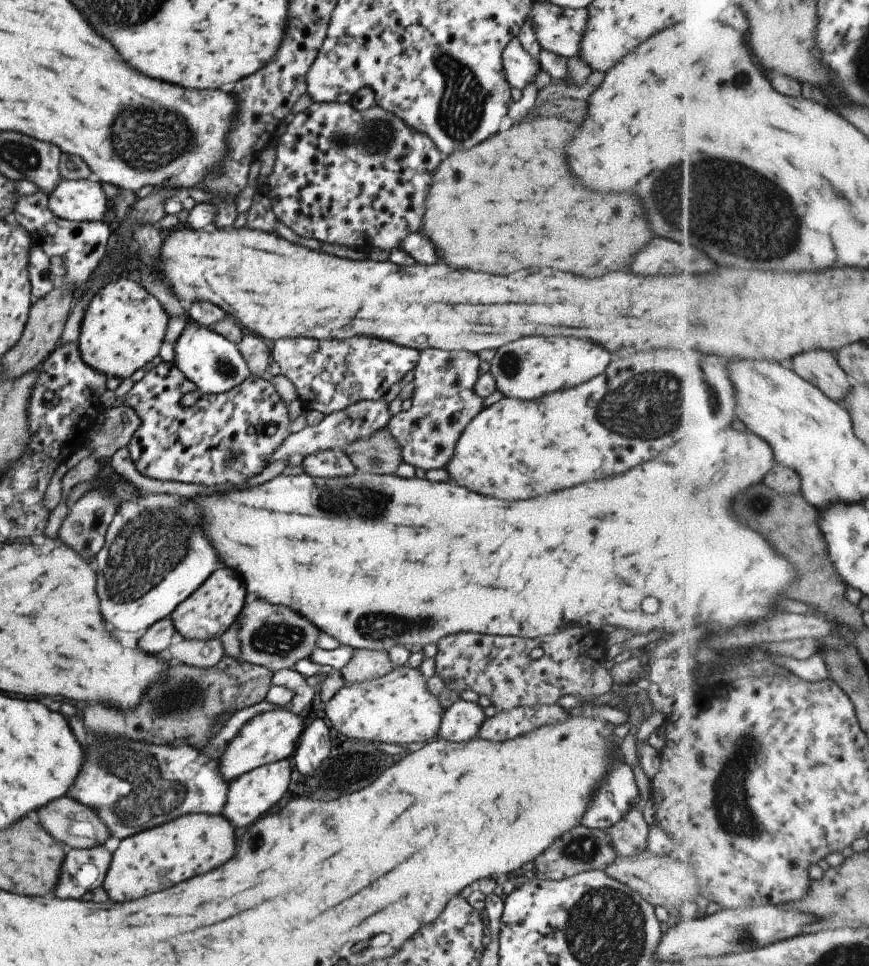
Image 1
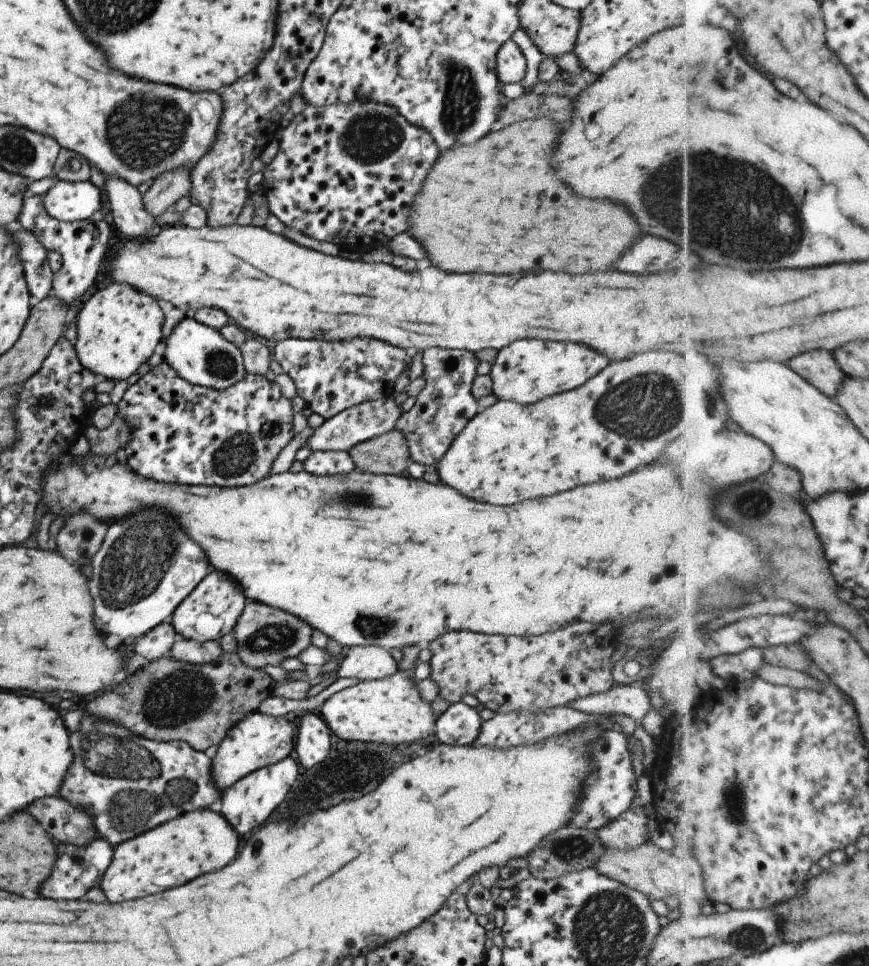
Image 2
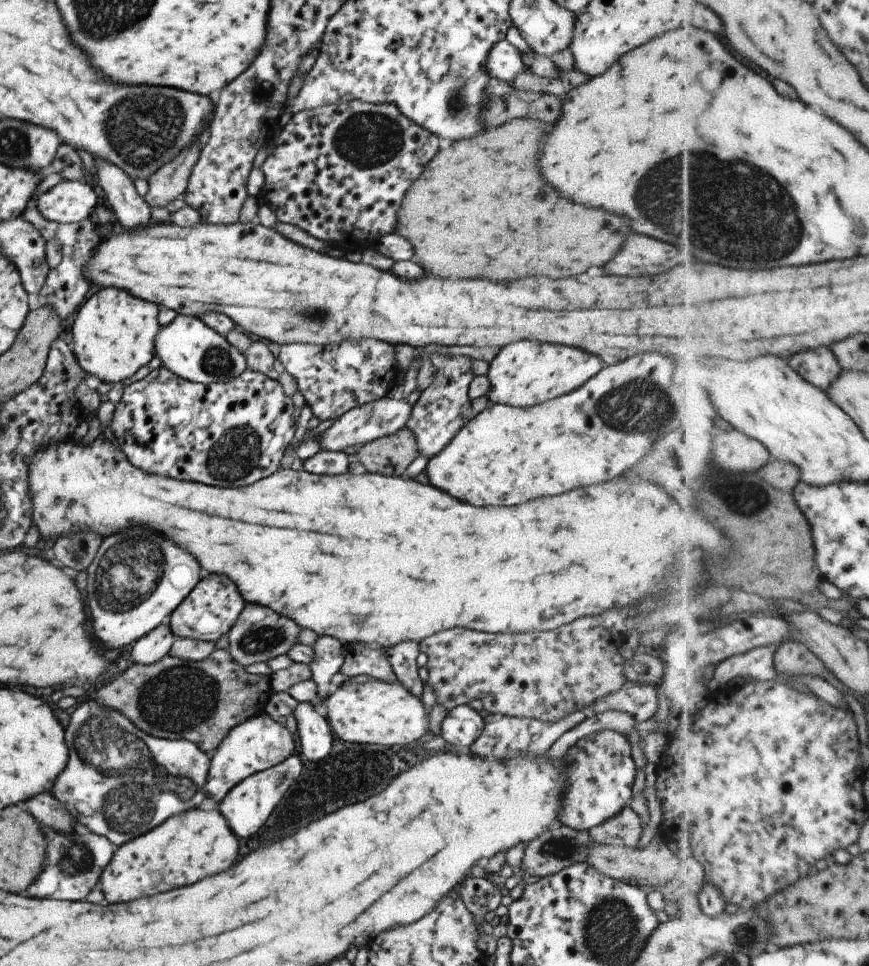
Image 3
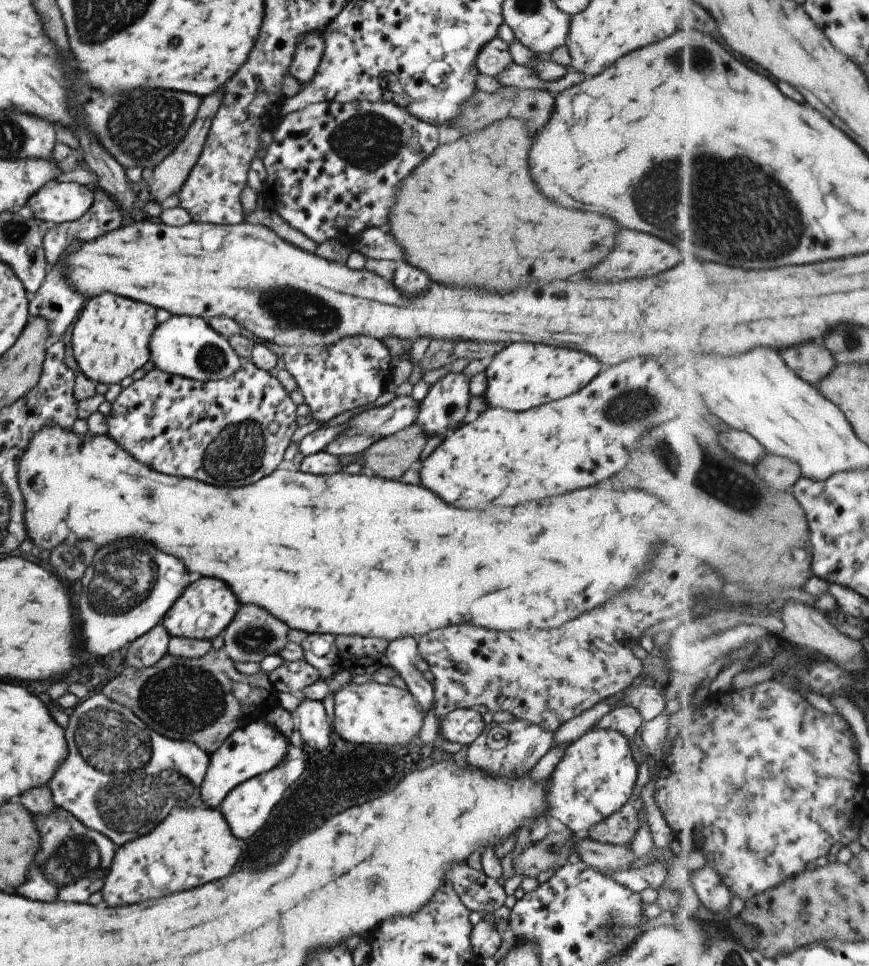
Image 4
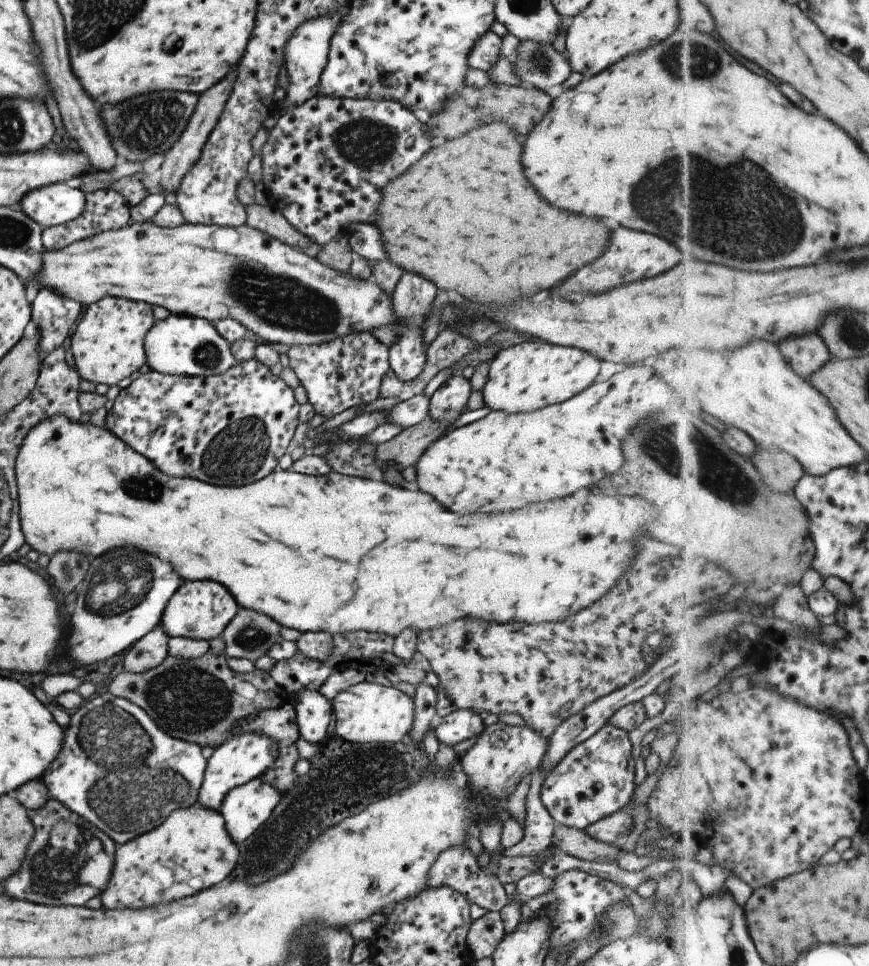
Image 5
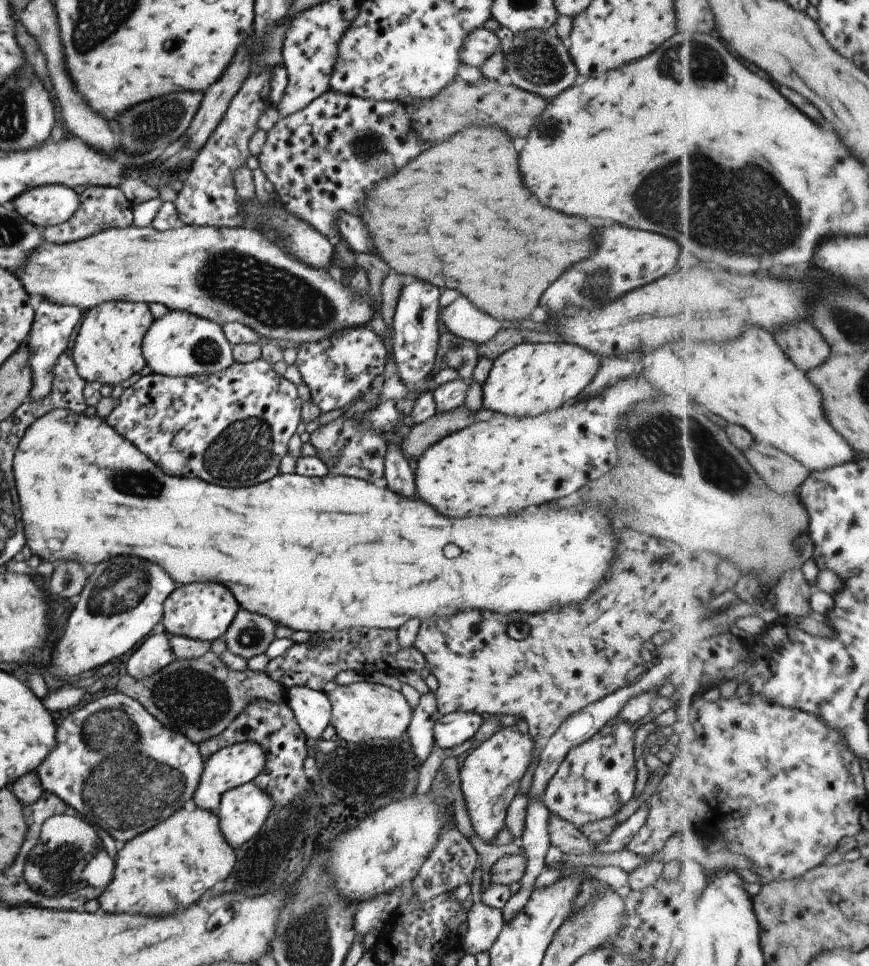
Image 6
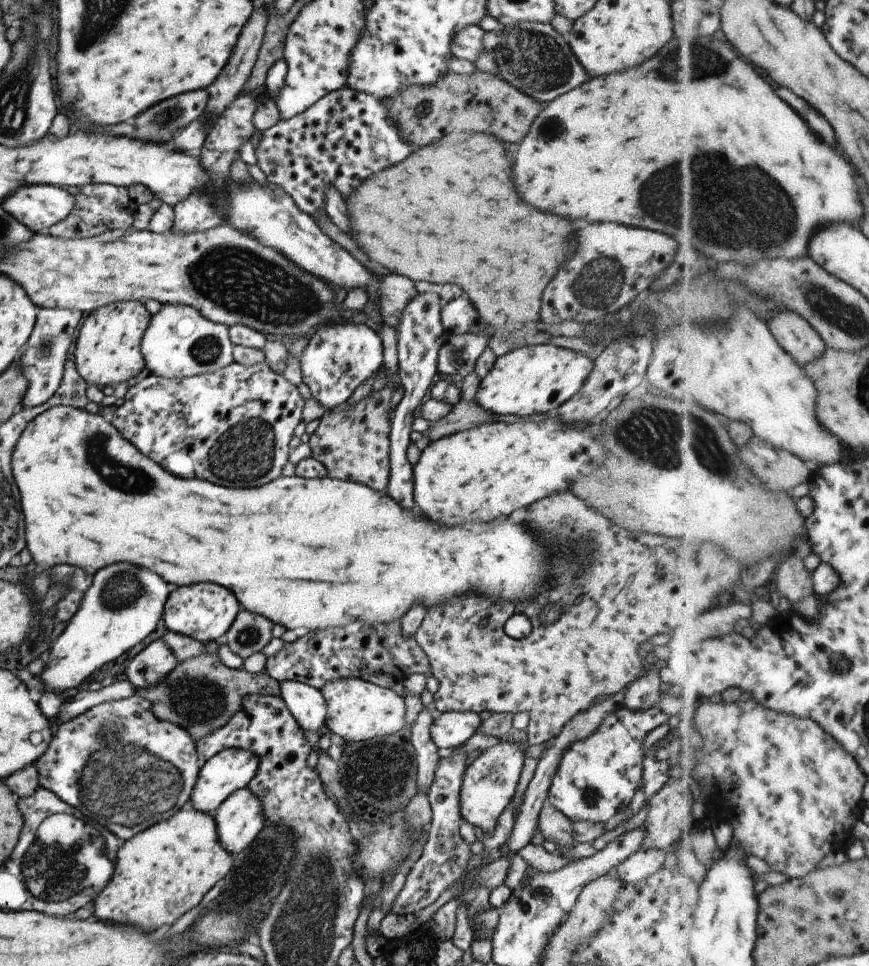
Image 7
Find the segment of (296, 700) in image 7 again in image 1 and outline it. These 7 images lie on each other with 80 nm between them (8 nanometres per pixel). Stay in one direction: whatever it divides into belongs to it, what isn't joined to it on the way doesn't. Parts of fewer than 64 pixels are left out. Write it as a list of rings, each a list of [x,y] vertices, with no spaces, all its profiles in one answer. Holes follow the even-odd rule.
[[[310,717],[309,724],[298,734],[291,763],[303,776],[309,776],[315,768],[319,768],[323,759],[329,754],[331,750],[329,731],[322,719]]]

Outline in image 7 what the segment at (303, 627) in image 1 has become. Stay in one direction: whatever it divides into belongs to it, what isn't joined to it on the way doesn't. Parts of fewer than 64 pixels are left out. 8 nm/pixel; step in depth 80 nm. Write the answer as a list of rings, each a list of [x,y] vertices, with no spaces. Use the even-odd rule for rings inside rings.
[[[240,609],[232,625],[223,635],[222,641],[233,654],[238,654],[239,658],[244,659],[260,651],[269,642],[272,626],[272,622],[263,616]]]

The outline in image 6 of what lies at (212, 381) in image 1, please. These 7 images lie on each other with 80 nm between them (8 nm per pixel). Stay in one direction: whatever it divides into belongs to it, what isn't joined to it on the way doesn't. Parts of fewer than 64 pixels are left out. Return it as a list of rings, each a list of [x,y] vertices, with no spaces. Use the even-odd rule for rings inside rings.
[[[169,309],[163,316],[152,319],[144,332],[141,352],[151,373],[166,377],[212,375],[224,371],[231,363],[232,345],[224,337],[222,326],[187,311]]]

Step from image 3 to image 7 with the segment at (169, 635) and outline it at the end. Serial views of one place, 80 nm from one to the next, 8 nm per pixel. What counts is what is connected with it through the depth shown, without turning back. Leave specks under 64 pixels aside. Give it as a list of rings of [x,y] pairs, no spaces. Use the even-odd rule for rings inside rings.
[[[159,638],[141,650],[127,664],[126,678],[137,689],[153,687],[168,676],[178,663]]]

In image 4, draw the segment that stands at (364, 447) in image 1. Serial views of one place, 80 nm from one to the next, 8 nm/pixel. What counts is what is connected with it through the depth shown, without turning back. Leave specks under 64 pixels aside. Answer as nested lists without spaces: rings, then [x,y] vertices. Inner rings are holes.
[[[417,423],[381,437],[363,450],[365,472],[384,479],[399,480],[401,474],[418,464],[428,436]]]

